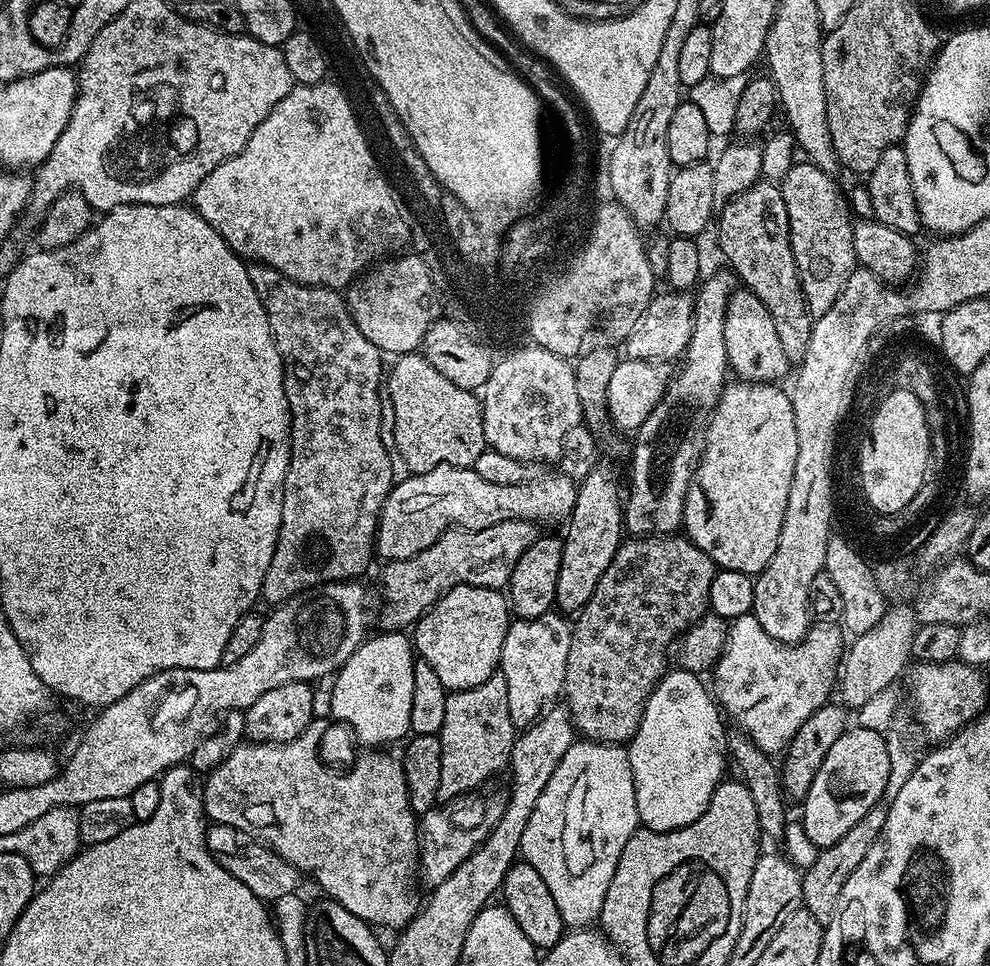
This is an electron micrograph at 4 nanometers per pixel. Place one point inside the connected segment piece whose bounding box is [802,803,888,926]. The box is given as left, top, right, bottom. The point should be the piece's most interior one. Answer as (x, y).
(822, 882)

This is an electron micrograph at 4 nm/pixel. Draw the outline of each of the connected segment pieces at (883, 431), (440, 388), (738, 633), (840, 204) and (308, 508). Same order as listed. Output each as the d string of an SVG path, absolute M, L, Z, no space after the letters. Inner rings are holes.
M898 389L879 401L876 413L872 416L872 424L868 424L866 430L871 434L871 442L866 442L864 448L865 489L872 495L872 504L876 504L874 513L880 516L896 516L900 514L907 503L914 498L920 487L920 472L926 472L926 458L931 446L931 438L928 436L926 414L922 403L913 393Z
M400 354L396 365L386 372L386 400L394 410L394 442L404 459L403 467L409 473L434 470L434 466L473 467L478 454L486 451L482 414L484 409L475 395L450 382L450 378L438 374L422 354Z
M751 611L747 612L744 616L740 616L737 620L731 621L727 625L726 635L724 638L724 649L720 652L720 659L714 665L714 673L716 672L716 688L714 692L714 699L722 709L723 715L729 721L732 720L739 731L745 732L754 742L754 746L758 746L758 750L767 752L769 754L780 754L787 749L788 743L794 738L794 734L798 734L798 726L802 726L802 722L806 722L806 718L810 718L810 714L814 714L814 710L818 710L823 704L829 703L831 694L834 692L834 685L838 680L838 669L842 663L842 657L846 651L846 639L844 640L845 633L841 631L836 624L825 624L823 622L816 622L809 627L808 632L805 634L803 640L798 644L783 644L774 638L770 638L770 634L766 634L766 630L762 630L762 626L758 622L758 618Z
M796 162L778 184L786 202L790 242L800 275L800 288L804 291L804 305L813 318L826 314L826 310L834 306L834 298L842 286L846 286L846 278L858 267L852 237L854 220L847 199L842 192L840 196L840 188L832 179L829 173L813 164Z
M255 262L248 264L250 282L254 282L254 290L258 290L258 298L268 315L270 330L274 342L278 346L278 354L284 363L284 389L288 413L292 416L292 453L284 479L284 501L282 502L282 522L278 530L278 542L274 546L274 558L270 558L270 570L266 570L264 579L263 599L269 600L269 605L283 604L284 601L304 592L307 588L315 588L318 584L329 584L335 580L356 580L368 568L368 563L374 560L374 545L376 543L376 522L389 492L394 487L390 454L386 454L386 446L382 446L380 437L380 410L382 407L382 368L380 360L382 353L358 330L348 308L345 297L339 291L331 288L312 288L309 284L299 284L286 278L278 270L265 264Z

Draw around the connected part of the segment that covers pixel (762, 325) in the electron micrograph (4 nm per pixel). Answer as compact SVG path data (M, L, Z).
M733 291L724 305L724 355L731 375L749 384L780 382L790 372L790 365L782 351L778 330L774 330L774 318L770 318L770 310L754 293L739 291Z

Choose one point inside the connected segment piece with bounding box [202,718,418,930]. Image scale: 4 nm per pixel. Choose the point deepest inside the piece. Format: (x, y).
(355, 832)

